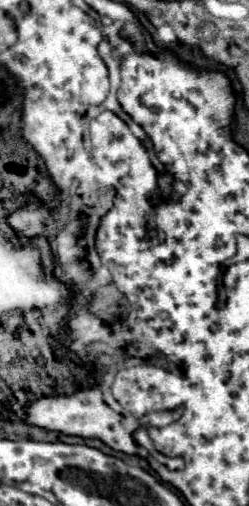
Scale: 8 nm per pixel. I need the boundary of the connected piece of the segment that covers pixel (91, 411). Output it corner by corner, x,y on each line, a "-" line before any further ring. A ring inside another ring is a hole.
78,390
74,394
62,396
44,396
42,400
34,400
34,404
26,404
26,416
22,416
26,424
34,424
62,434
74,434
82,438
98,438
106,446
127,454
127,446
132,444
132,430
136,418
126,418
116,414
104,400
100,390

